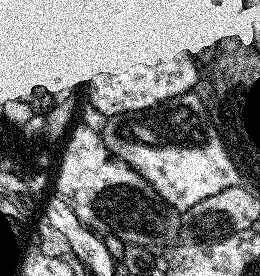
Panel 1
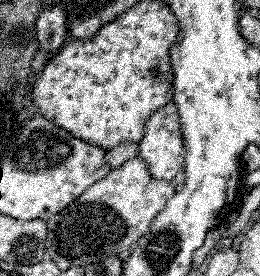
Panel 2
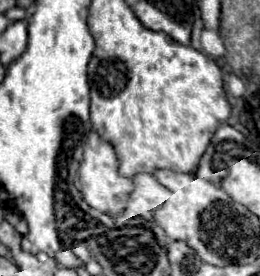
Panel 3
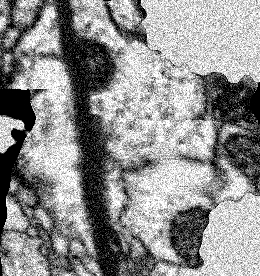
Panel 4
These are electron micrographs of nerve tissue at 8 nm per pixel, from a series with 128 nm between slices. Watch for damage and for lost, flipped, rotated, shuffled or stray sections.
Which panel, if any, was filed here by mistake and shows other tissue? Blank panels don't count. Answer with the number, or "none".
none

